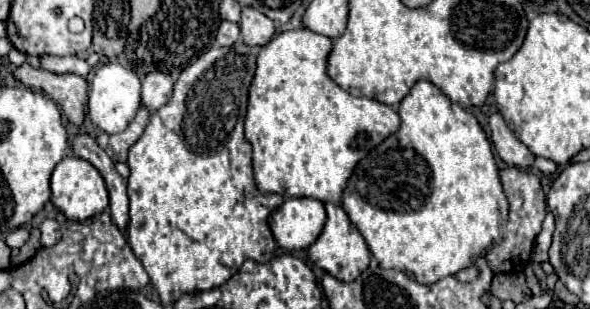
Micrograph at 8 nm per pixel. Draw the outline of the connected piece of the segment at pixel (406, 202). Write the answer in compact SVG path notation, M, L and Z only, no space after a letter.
M419 80L411 92L401 100L401 106L399 106L399 116L401 116L401 128L397 130L397 148L395 144L391 142L385 142L381 146L377 146L375 150L371 150L367 154L367 158L363 158L353 176L349 178L349 184L347 184L347 190L343 192L343 208L347 206L347 214L351 218L351 222L357 226L357 230L363 234L371 254L377 258L379 266L383 268L395 268L395 270L403 270L407 276L415 278L419 284L435 284L439 280L443 280L445 276L449 274L457 274L461 272L463 268L469 268L479 256L485 256L487 250L499 240L499 234L501 234L501 228L499 225L504 226L507 223L509 213L509 203L506 198L505 192L503 192L503 186L501 186L501 178L499 178L499 168L497 168L497 162L495 162L495 156L493 156L493 148L491 148L491 142L489 138L485 136L481 124L477 122L477 118L467 112L465 108L461 108L459 104L451 102L435 84L431 84L429 80Z

